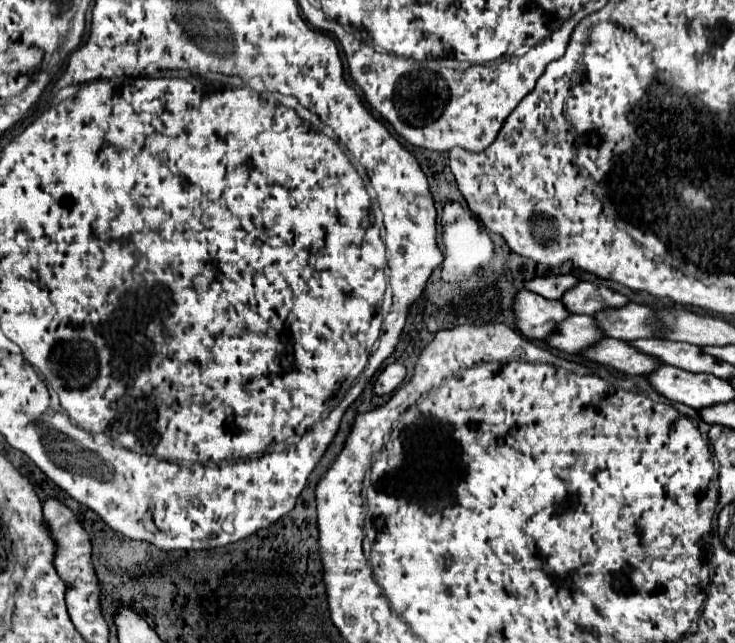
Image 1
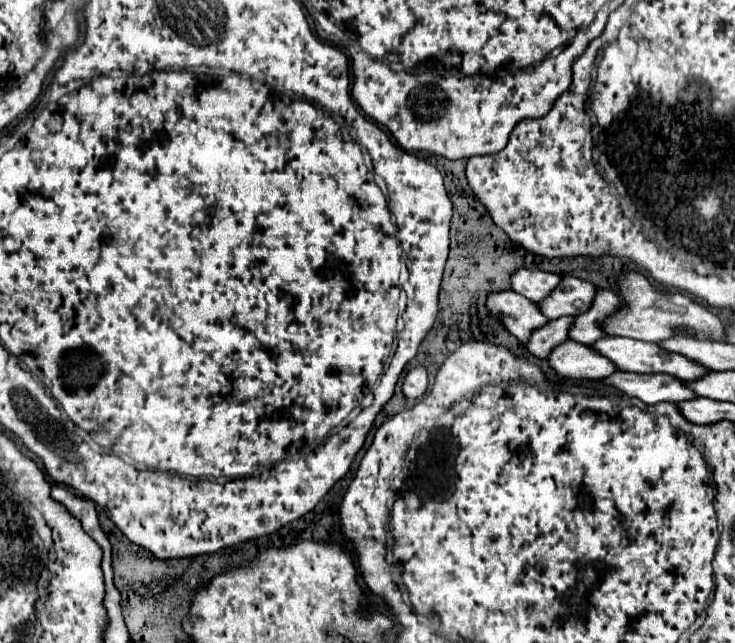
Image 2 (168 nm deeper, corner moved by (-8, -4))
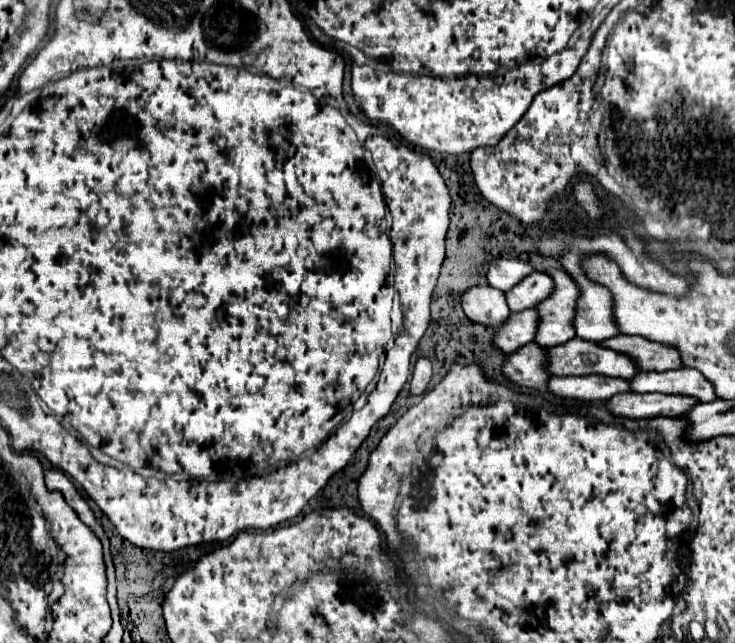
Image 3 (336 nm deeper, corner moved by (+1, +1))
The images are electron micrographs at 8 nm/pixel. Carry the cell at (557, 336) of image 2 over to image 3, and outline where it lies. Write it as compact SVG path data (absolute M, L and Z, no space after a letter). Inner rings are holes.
M525 310L525 312L515 312L509 316L509 322L497 330L495 344L505 352L513 354L521 346L529 344L535 340L537 334L537 324L539 324L539 312L537 310Z

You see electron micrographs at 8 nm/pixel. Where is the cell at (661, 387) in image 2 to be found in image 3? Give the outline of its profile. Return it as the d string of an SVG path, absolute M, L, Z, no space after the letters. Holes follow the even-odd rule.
M603 374L587 376L553 376L549 390L563 398L577 398L583 402L605 400L621 392L631 392L631 382L625 378L611 378Z

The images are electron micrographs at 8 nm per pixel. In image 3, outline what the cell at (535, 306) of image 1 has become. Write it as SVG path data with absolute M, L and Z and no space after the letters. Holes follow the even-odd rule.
M477 286L469 288L461 298L463 310L469 320L499 328L505 324L505 320L511 316L511 310L505 300L505 292L493 288L493 286Z

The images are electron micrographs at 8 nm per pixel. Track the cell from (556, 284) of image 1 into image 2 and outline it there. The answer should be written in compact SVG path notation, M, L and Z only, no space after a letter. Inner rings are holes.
M516 269L510 277L510 285L512 291L524 295L526 299L538 303L542 301L546 295L550 295L550 291L556 289L556 285L560 283L560 277L548 271L540 271L540 269Z

